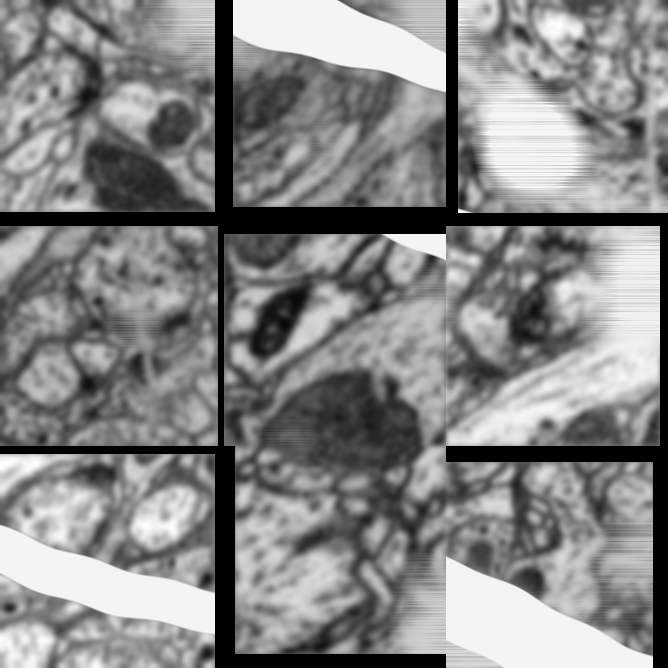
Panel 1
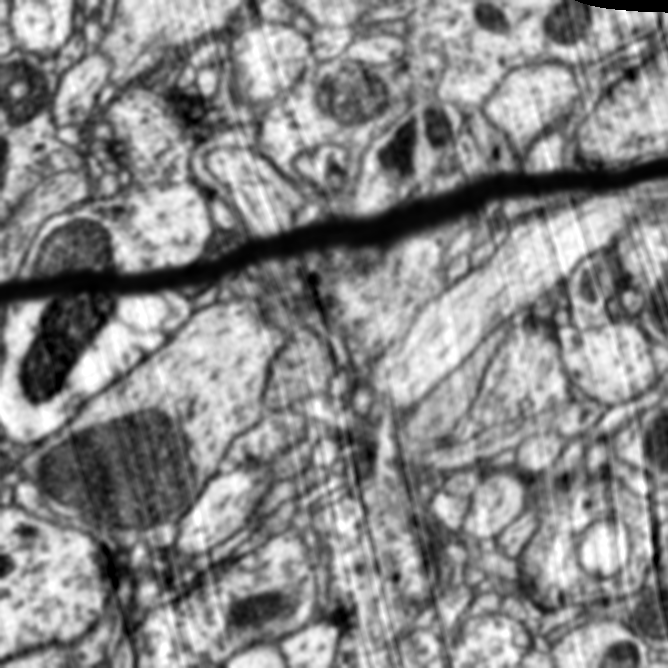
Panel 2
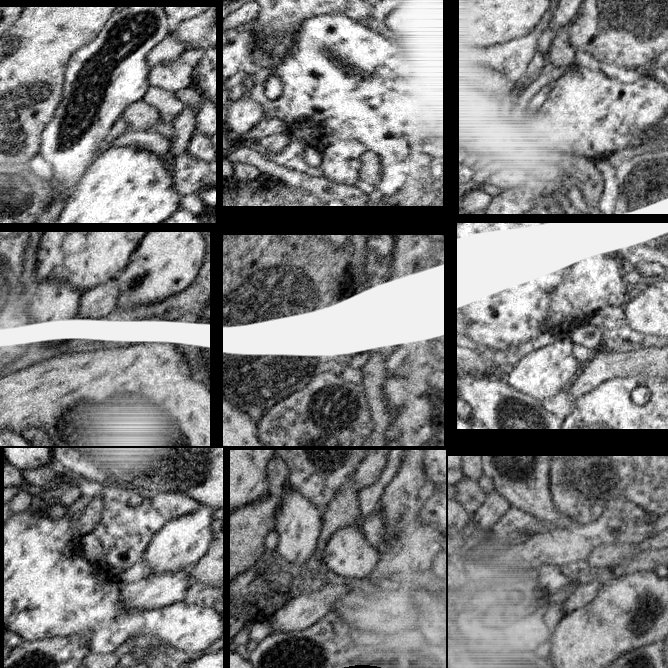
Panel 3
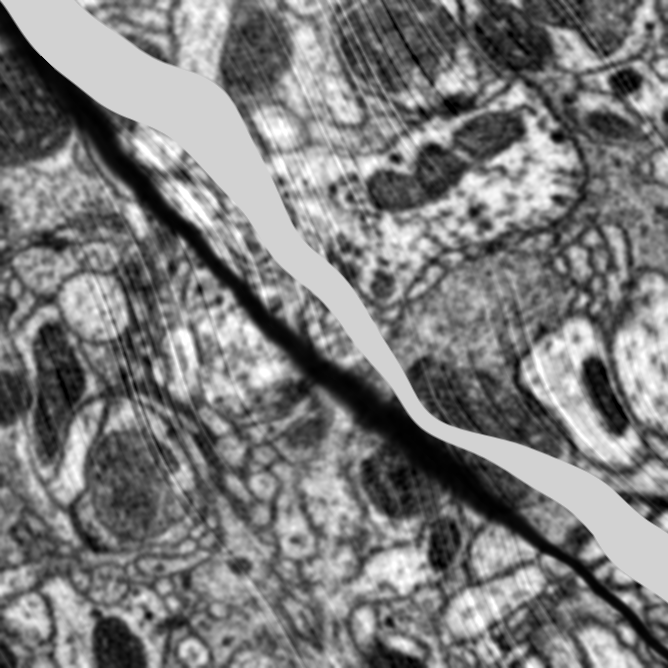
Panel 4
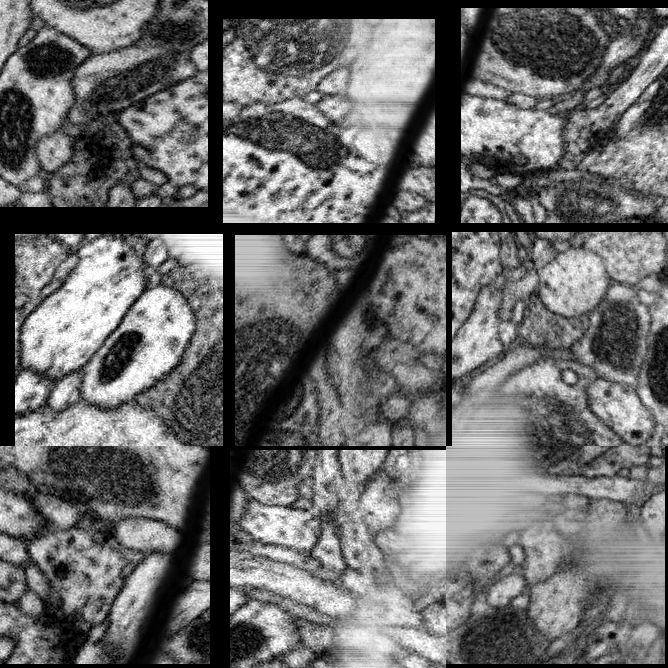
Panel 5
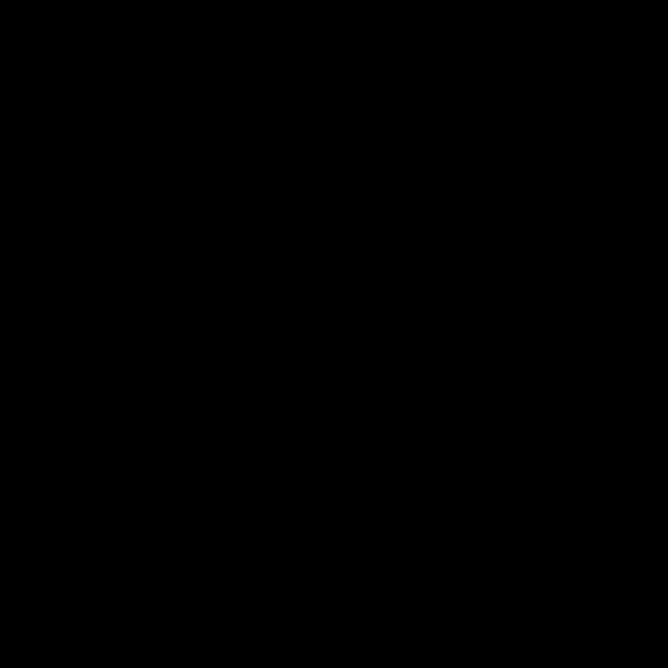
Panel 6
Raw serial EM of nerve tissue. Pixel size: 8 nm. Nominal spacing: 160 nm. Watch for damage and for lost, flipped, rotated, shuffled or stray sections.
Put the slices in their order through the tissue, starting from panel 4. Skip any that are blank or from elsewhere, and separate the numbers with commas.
4, 5, 3, 1, 2

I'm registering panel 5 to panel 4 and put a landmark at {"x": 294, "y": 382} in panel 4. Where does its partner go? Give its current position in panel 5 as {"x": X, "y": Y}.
{"x": 386, "y": 333}

